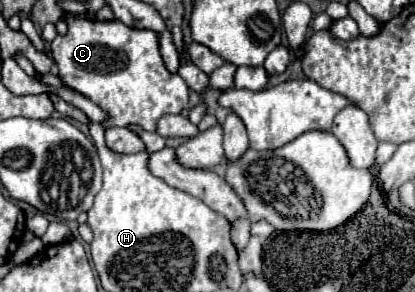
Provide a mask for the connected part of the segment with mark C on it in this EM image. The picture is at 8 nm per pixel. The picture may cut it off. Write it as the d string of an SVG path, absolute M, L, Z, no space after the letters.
M66 18L68 32L64 36L56 36L50 44L50 54L54 64L58 66L58 78L66 88L86 96L94 104L98 104L106 112L104 128L122 126L128 128L132 124L142 130L156 132L156 124L164 114L180 114L188 106L188 86L182 84L182 78L170 74L162 62L158 52L158 34L152 30L134 30L118 20L100 22L100 20L84 20L84 18Z

